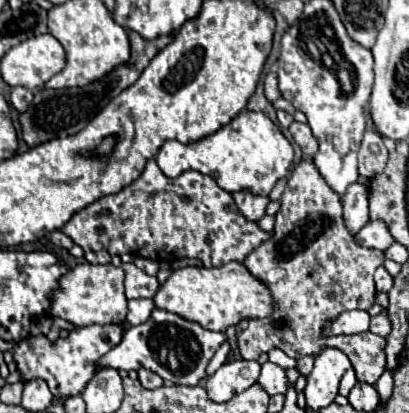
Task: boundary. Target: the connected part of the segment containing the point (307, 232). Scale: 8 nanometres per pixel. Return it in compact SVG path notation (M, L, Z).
M300 161L290 173L288 185L282 193L274 235L244 259L248 271L268 285L276 307L266 319L250 319L248 329L238 335L242 357L256 361L262 353L278 347L286 355L300 359L304 355L318 355L324 347L334 345L350 357L358 381L376 385L386 369L384 337L374 333L320 337L320 331L328 319L334 319L344 311L370 309L374 305L376 289L372 275L382 263L384 251L364 249L350 233L346 233L340 195L330 189L314 161Z

